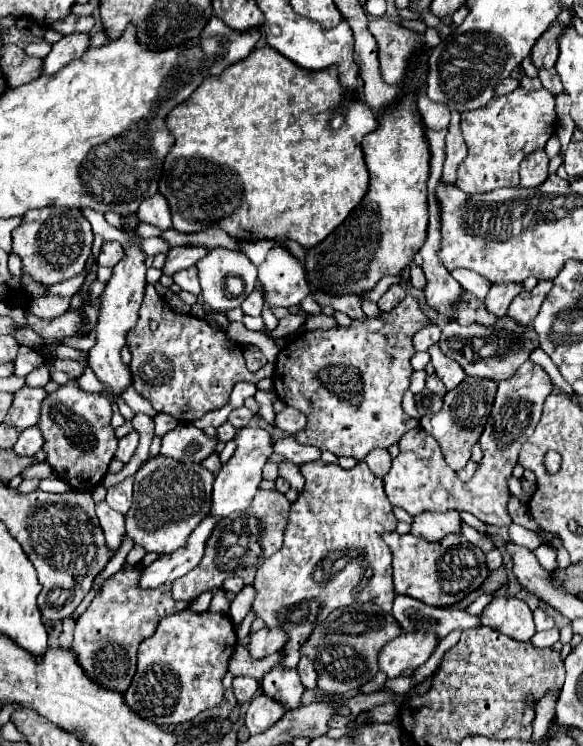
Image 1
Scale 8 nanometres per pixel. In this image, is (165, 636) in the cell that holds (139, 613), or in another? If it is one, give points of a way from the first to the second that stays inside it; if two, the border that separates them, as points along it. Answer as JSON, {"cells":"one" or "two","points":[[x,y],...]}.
{"cells":"two","points":[[124,693],[131,685],[136,674],[138,651],[141,642],[155,634],[157,626],[163,618],[189,609]]}

